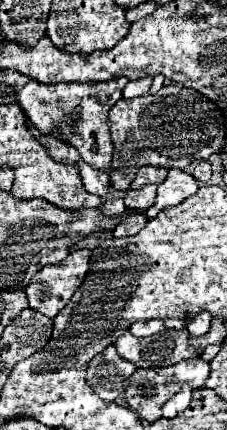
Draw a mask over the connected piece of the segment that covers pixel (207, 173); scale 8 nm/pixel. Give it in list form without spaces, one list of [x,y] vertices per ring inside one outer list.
[[[201,161],[195,169],[193,169],[193,177],[201,183],[207,183],[211,179],[211,165],[207,161]]]

